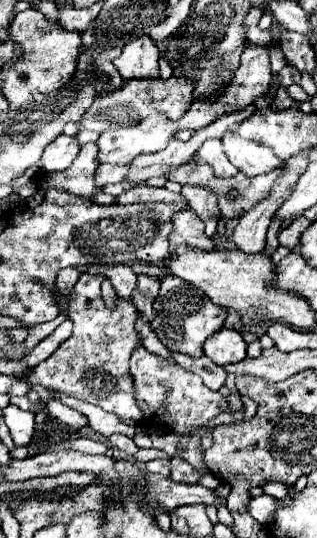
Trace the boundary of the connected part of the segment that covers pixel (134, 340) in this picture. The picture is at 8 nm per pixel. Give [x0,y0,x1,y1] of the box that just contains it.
[28,273,144,427]

